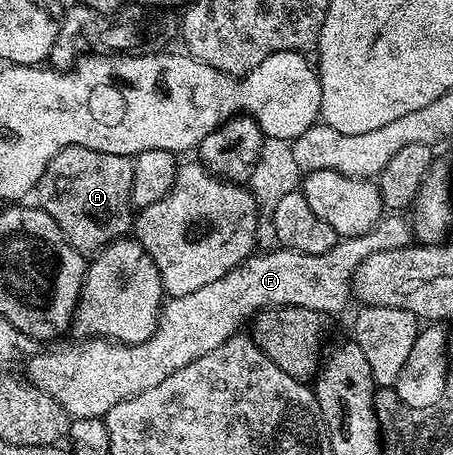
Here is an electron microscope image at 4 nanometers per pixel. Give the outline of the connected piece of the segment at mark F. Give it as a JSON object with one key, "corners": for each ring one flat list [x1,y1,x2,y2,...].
{"corners":[[392,213,387,217,381,218,380,222,375,223,370,230,361,235,355,235,349,239,341,238,334,245,334,249,330,249,330,253,298,253,297,251,290,251,287,249,275,249,276,251,264,251,259,253,253,253,244,260,240,266,234,268,230,273,226,273,222,277,218,277,218,281,210,281,210,285,202,285,202,289,194,289,194,293,186,293,185,295,173,295,165,302,164,306,160,309,160,320,156,322,156,328,152,336,146,341,141,343,118,343,115,341,109,341,107,339,97,339,95,337,85,338,83,341,76,341,80,343,72,343,69,347,56,347,53,351,44,351,44,349,37,350,36,354,31,359,27,360,26,368,28,367,28,373,26,373,26,379,32,383,42,393,48,394,61,406,61,409,71,417,73,420,84,419,84,418,96,418,108,414,110,409,114,409,114,405,118,405,122,401,126,401,130,397,134,397,138,393,146,393,146,389,154,389,154,385,162,385,162,381,166,381,166,377,170,377,178,369,182,369,194,361,198,357,202,357,206,353,210,353,214,349,218,349,218,345,222,345,231,335,237,334,241,330,240,323,247,324,249,320,255,316,256,312,265,307,305,307,306,309,314,309,315,311,324,312,325,316,332,317,335,311,340,311,344,306,347,305,348,299,353,298,352,293,352,278,354,273,358,269,358,265,362,265,362,261,366,261,366,257,370,257,370,253,378,253,379,251,385,251,386,249,398,249,399,247,407,247,413,242,414,236,412,234,412,228,409,220,399,219,399,214]]}

